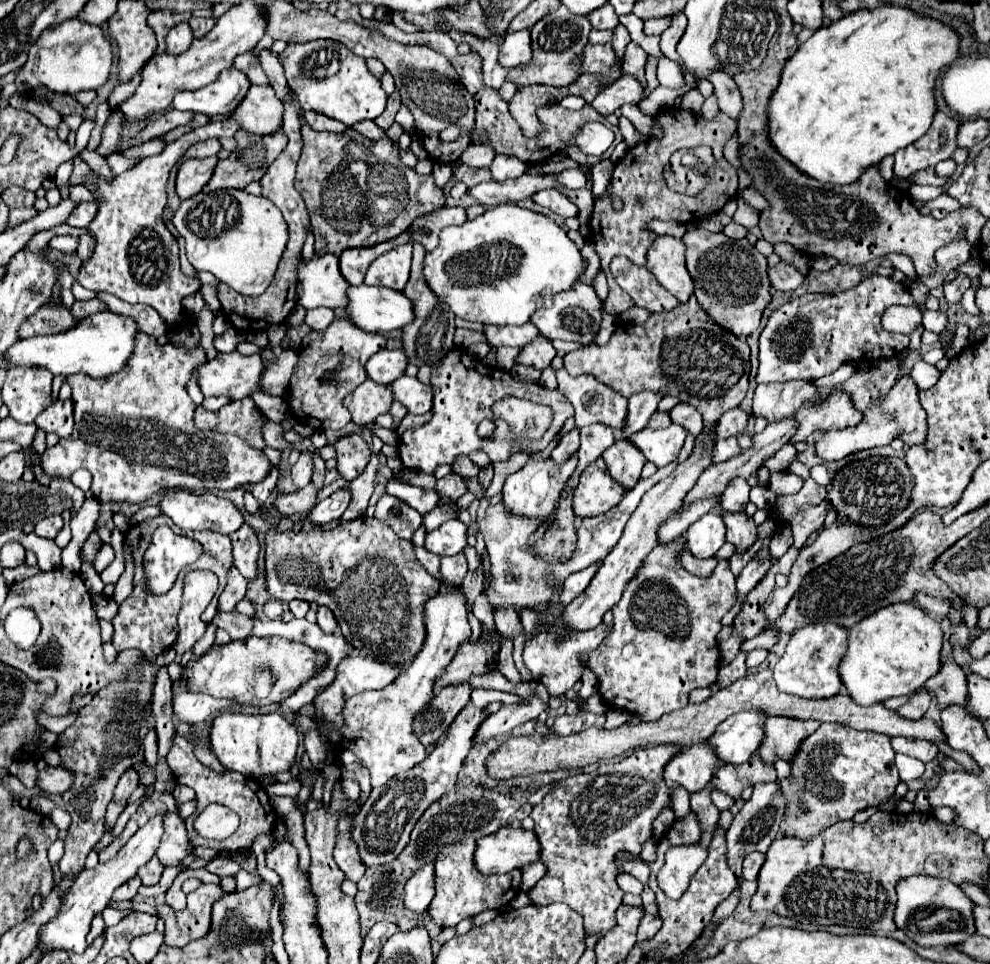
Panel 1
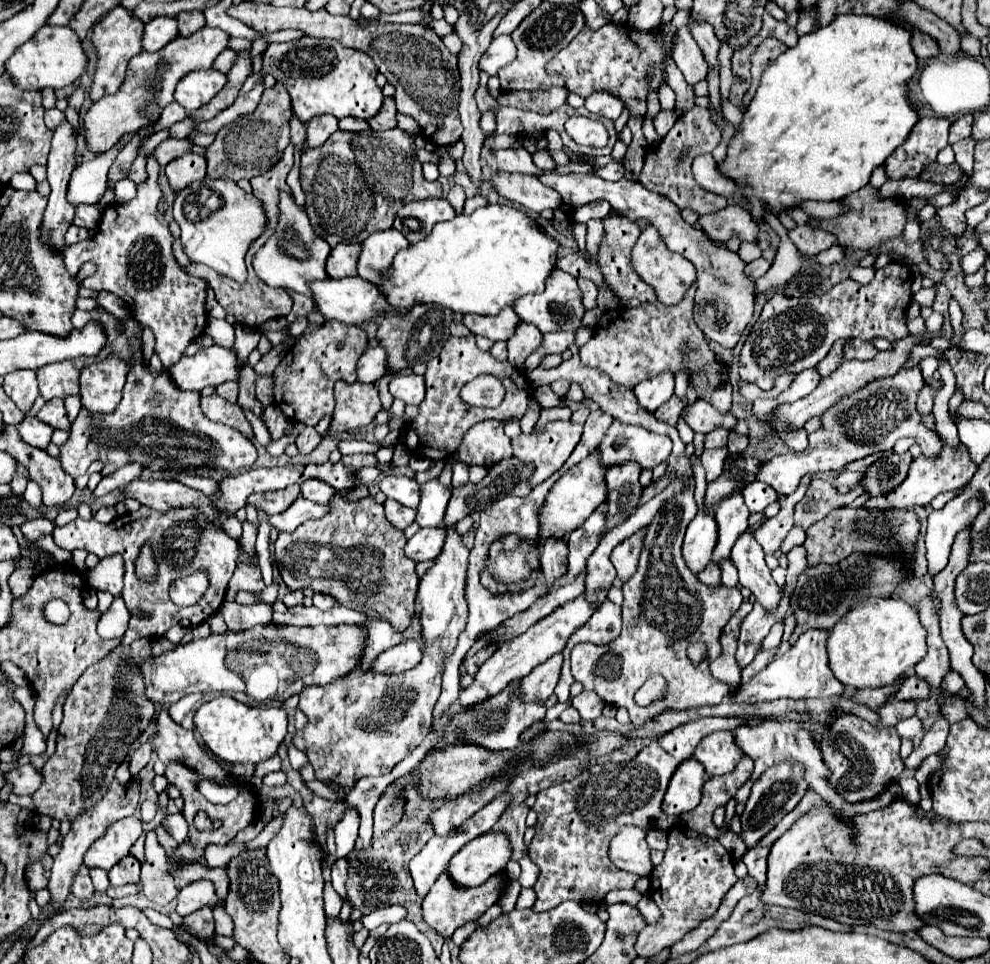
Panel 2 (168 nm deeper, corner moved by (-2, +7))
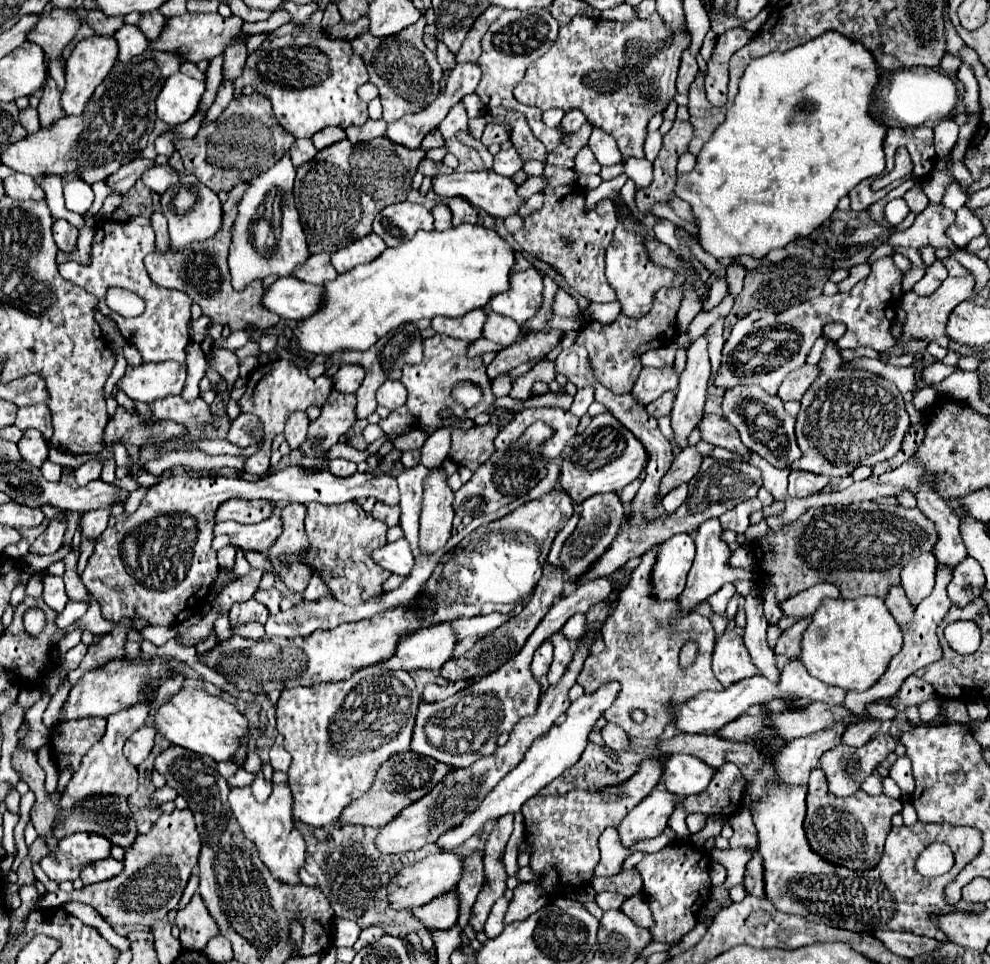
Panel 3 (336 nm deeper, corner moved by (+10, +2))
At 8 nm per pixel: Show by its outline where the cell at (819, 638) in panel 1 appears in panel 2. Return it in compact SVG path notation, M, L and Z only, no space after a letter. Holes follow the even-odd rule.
M807 629L799 635L797 643L761 673L757 673L747 685L737 691L737 701L771 701L771 699L805 699L805 697L833 697L843 693L841 681L837 681L829 669L827 657L827 637L825 629Z

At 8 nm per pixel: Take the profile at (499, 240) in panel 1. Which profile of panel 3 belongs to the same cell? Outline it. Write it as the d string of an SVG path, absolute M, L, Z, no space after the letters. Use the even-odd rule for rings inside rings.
M461 224L457 228L449 228L443 232L419 230L409 242L397 248L387 248L385 254L381 254L373 262L355 266L353 270L339 274L335 280L325 282L323 290L321 286L305 284L293 276L277 278L263 292L261 306L265 306L265 310L275 312L285 320L299 320L291 330L293 330L293 340L305 354L331 356L333 352L343 352L343 350L367 350L375 344L377 338L383 338L387 332L395 330L399 324L405 322L415 322L421 318L435 318L435 316L453 318L453 316L467 314L469 310L483 308L489 302L489 298L493 298L493 294L509 290L509 274L513 264L515 260L513 260L511 246L497 232L481 224L475 226Z

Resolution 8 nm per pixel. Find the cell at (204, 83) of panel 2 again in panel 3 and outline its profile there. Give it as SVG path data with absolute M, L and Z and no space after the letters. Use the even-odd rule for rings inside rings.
M181 72L169 76L157 96L157 118L169 126L187 122L197 112L203 92L205 84L199 80Z

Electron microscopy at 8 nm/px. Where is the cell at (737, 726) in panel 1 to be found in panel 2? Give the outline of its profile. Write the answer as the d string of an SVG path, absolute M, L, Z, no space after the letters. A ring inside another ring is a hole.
M715 731L701 739L693 757L703 763L707 775L725 775L733 771L743 751L735 743L735 731Z

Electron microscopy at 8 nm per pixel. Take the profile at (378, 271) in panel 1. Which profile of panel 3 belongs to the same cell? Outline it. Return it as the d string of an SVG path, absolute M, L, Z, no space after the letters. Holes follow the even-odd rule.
M371 232L365 238L333 252L331 254L331 264L335 266L335 270L339 274L343 274L343 272L349 272L351 268L355 268L357 264L365 264L365 262L375 260L385 248L387 248L385 242L377 234Z

